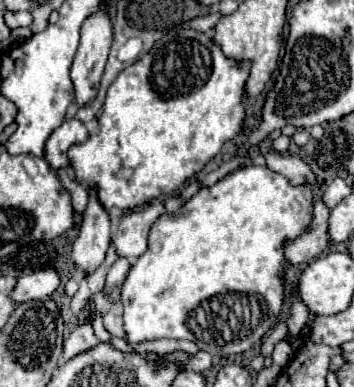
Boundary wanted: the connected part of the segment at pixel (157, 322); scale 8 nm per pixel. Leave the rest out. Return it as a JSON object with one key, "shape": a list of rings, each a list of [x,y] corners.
{"shape":[[[242,166],[222,180],[218,180],[212,188],[204,188],[198,194],[192,196],[178,212],[174,214],[162,214],[156,224],[150,230],[148,236],[148,250],[138,258],[138,262],[130,268],[128,278],[122,284],[122,304],[124,304],[124,330],[130,342],[144,342],[144,340],[156,340],[156,338],[174,338],[174,340],[190,340],[200,350],[210,354],[244,354],[250,350],[256,342],[262,340],[262,336],[268,332],[268,328],[274,328],[278,322],[282,304],[284,304],[284,268],[288,266],[288,260],[284,260],[284,244],[288,240],[296,240],[304,228],[308,228],[308,220],[312,220],[312,184],[300,184],[292,186],[286,176],[280,176],[266,166]]]}

